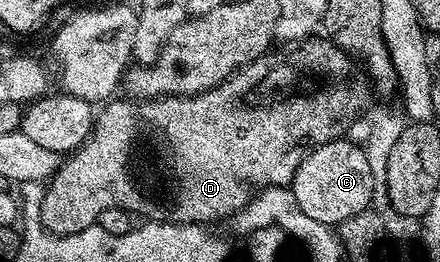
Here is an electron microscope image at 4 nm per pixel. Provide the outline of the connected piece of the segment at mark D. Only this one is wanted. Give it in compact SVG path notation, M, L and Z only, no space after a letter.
M305 39L292 49L289 53L274 53L268 51L264 56L257 58L256 61L250 62L242 69L235 72L228 80L221 82L216 88L206 90L204 93L194 94L192 96L162 96L152 100L125 99L126 101L116 101L112 99L99 110L98 116L94 121L94 128L91 137L75 150L61 164L60 168L52 174L47 182L42 207L40 208L40 221L43 223L48 232L53 233L56 237L62 235L74 235L78 231L86 231L96 225L98 215L110 207L127 209L133 215L141 213L144 219L153 221L171 221L177 225L198 225L203 226L204 221L220 221L231 218L240 212L254 194L262 189L267 189L270 185L291 186L294 175L300 166L300 159L305 152L306 146L300 141L302 137L308 141L308 145L314 147L314 135L320 139L320 145L325 145L327 141L333 140L344 129L344 124L355 115L360 109L360 93L352 84L356 81L356 69L353 58L345 53L343 49L336 46L331 39L316 41L317 39Z

